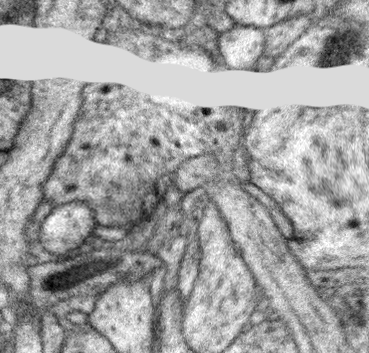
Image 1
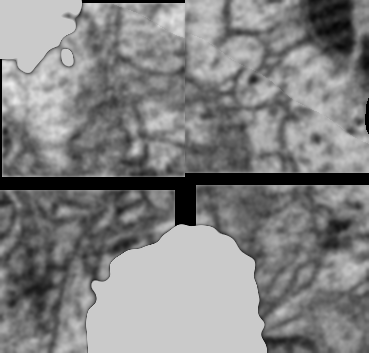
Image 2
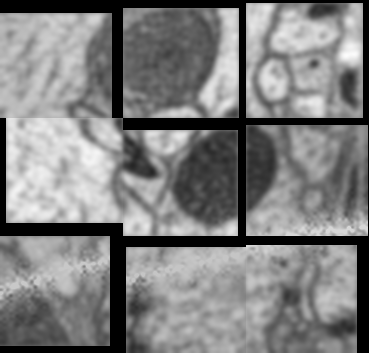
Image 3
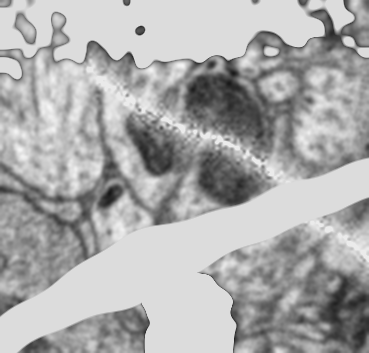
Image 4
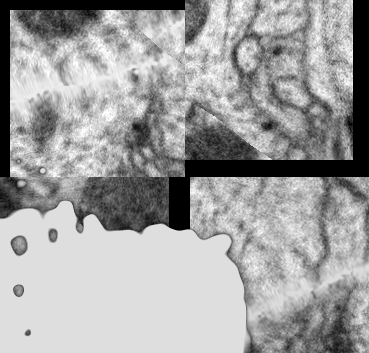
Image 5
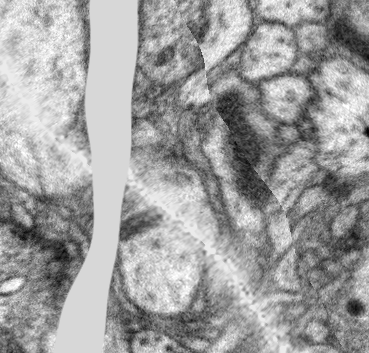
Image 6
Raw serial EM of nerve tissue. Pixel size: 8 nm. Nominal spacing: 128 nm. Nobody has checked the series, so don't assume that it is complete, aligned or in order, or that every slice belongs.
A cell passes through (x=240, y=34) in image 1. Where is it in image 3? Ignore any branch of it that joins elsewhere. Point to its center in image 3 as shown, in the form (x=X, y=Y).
(x=273, y=80)

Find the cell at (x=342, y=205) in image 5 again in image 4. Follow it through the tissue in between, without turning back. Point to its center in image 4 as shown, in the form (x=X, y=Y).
(x=123, y=228)

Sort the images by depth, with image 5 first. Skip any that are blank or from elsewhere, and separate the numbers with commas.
5, 3, 4, 6, 2, 1

